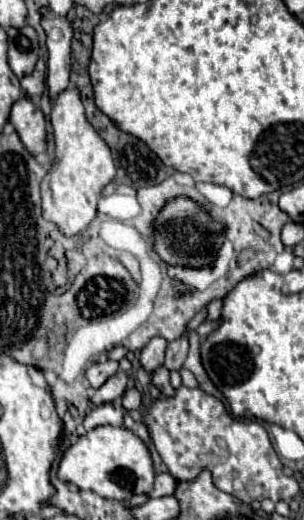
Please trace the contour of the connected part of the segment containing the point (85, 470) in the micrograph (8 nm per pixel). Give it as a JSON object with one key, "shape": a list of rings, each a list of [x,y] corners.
{"shape":[[[102,425],[78,437],[78,441],[64,451],[58,467],[58,479],[76,485],[82,491],[94,491],[104,499],[128,501],[134,493],[148,493],[152,489],[154,467],[150,451],[138,435],[124,427]]]}

